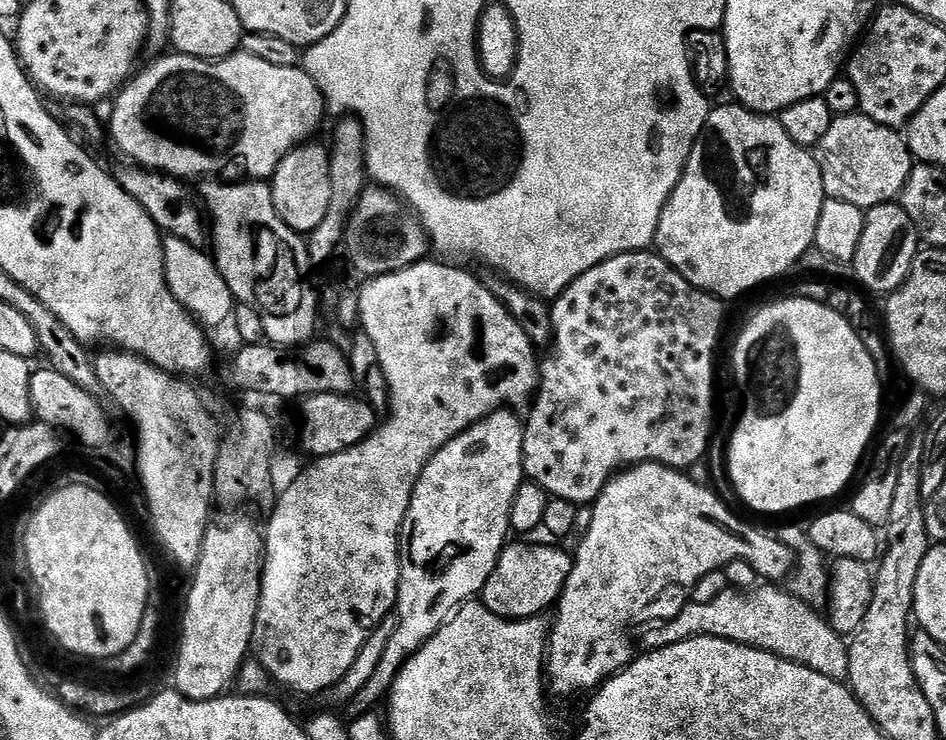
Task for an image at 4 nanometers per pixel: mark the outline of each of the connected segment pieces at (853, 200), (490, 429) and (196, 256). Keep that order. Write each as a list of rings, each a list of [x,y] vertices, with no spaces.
[[[863,114],[835,117],[830,130],[826,130],[826,134],[822,134],[822,138],[816,143],[814,155],[822,174],[825,197],[861,206],[895,201],[906,186],[906,178],[910,178],[914,167],[914,157],[908,151],[907,139],[897,129],[882,126]]]
[[[501,410],[491,412],[486,418],[482,418],[476,424],[472,424],[465,432],[459,432],[457,436],[448,444],[441,446],[425,464],[422,474],[416,480],[416,487],[412,489],[412,501],[408,507],[408,513],[404,519],[404,526],[400,530],[400,585],[396,591],[396,606],[394,609],[394,627],[390,638],[386,642],[386,650],[382,654],[382,662],[378,662],[378,670],[374,670],[374,678],[366,682],[364,689],[360,691],[350,702],[352,708],[351,715],[359,717],[365,713],[371,713],[374,704],[383,701],[386,696],[386,689],[400,672],[400,667],[404,665],[411,656],[418,651],[426,641],[444,625],[446,617],[455,612],[462,604],[467,604],[473,598],[479,597],[484,591],[486,582],[498,558],[500,552],[506,547],[506,541],[510,536],[510,506],[514,502],[514,494],[518,494],[518,486],[525,483],[524,474],[524,426],[521,417],[516,417],[512,410]]]
[[[165,235],[162,240],[162,255],[164,257],[164,278],[168,289],[179,304],[186,309],[201,325],[229,323],[234,312],[232,291],[220,277],[215,263],[200,253],[201,249],[194,244],[188,244],[177,236]]]

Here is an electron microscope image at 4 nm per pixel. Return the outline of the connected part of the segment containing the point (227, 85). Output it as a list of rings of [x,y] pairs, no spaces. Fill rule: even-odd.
[[[243,50],[237,51],[235,54],[225,55],[218,60],[209,60],[199,56],[186,56],[183,54],[171,55],[154,61],[145,72],[137,71],[119,89],[118,95],[115,97],[115,100],[117,99],[116,105],[112,108],[113,116],[112,132],[110,128],[110,140],[112,136],[117,150],[128,159],[125,161],[142,168],[147,168],[150,172],[158,172],[181,182],[189,182],[188,180],[200,182],[205,178],[220,178],[223,177],[223,172],[228,175],[225,176],[228,178],[247,178],[252,182],[268,182],[271,181],[273,174],[275,174],[276,165],[279,164],[281,158],[287,152],[292,151],[293,148],[305,143],[306,136],[304,136],[304,132],[318,127],[320,119],[324,116],[324,108],[326,109],[324,96],[320,93],[318,86],[313,80],[304,73],[303,67],[293,66],[287,68],[286,66],[274,66],[270,62],[262,62],[262,58],[254,58],[249,52]]]

